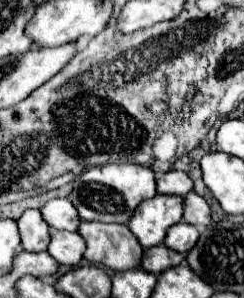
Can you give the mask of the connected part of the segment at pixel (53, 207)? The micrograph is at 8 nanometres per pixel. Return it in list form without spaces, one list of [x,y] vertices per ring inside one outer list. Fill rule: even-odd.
[[[52,199],[40,211],[42,211],[44,221],[54,229],[66,229],[66,231],[78,229],[80,217],[68,199]]]

